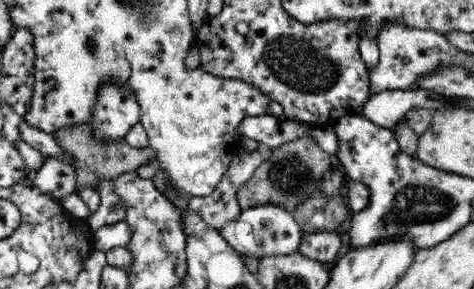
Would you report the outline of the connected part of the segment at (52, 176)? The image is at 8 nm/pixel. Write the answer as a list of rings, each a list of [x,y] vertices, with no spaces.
[[[45,156],[45,162],[39,166],[30,184],[49,195],[54,201],[65,200],[69,194],[77,191],[74,168],[50,156]]]

